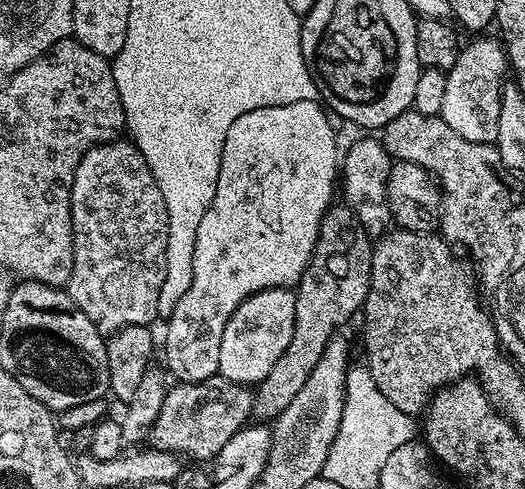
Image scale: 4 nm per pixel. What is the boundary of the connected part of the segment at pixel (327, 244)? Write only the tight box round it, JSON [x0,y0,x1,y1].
[252,205,374,421]

